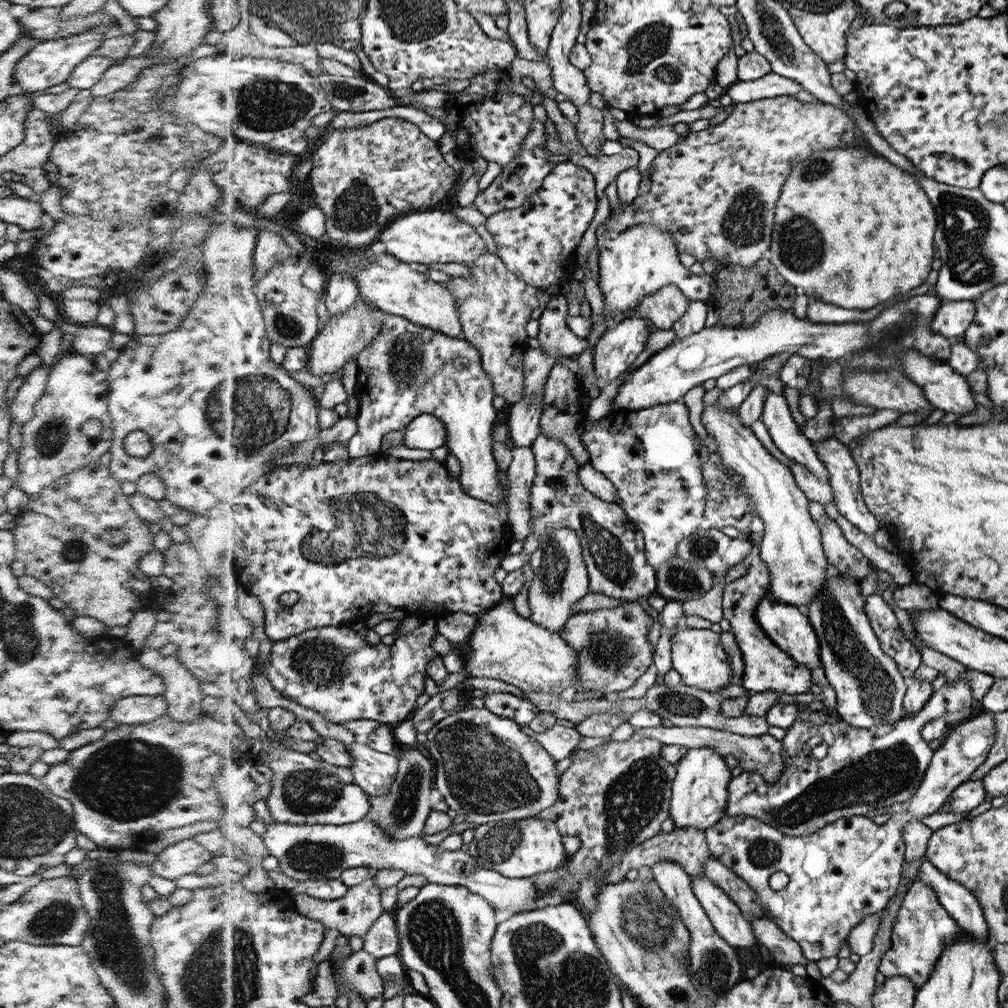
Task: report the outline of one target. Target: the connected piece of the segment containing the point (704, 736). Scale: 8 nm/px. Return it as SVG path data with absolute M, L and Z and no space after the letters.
M660 727L635 728L635 732L640 732L650 738L655 738L663 744L686 746L686 748L711 748L718 751L726 758L730 758L732 763L739 763L743 766L743 771L755 771L764 776L768 782L776 782L784 773L783 744L781 740L772 737L769 733L747 737L738 735L725 730L711 729L706 727Z

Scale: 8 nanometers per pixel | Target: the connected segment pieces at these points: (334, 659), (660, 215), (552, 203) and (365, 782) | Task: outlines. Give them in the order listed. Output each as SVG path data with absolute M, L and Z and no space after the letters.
M438 619L425 620L422 628L406 636L396 635L393 645L371 645L365 641L357 629L330 626L300 634L284 641L276 641L271 660L266 669L268 678L286 697L302 706L321 712L330 722L344 725L355 720L377 720L391 726L411 719L415 714L418 700L426 694L426 680L431 662L442 655L433 645L439 636Z
M793 95L737 103L729 114L729 118L723 120L722 123L710 125L708 128L698 132L690 130L683 139L680 139L680 142L678 142L676 146L660 151L658 157L651 163L652 172L649 176L651 187L649 191L645 194L639 194L626 206L625 211L621 215L612 214L608 217L604 221L604 228L607 232L616 232L617 234L637 224L660 226L663 227L663 230L670 230L671 234L674 234L675 245L678 246L680 255L684 252L688 252L688 254L693 254L696 260L701 263L704 260L711 259L716 261L718 265L737 264L738 266L744 267L752 266L755 262L762 260L762 254L770 248L775 221L775 208L781 195L782 187L786 184L786 180L790 176L792 169L806 158L811 157L816 151L846 147L844 142L842 142L842 134L853 130L856 125L848 110L842 107L822 102L817 104L801 102Z
M562 158L555 165L555 168L551 170L551 173L548 174L546 180L543 182L542 189L538 189L522 206L515 209L501 210L499 213L487 217L485 226L488 232L492 234L494 242L497 244L497 254L506 263L508 270L511 270L520 279L523 279L525 283L531 284L536 289L546 290L548 286L552 286L551 284L562 286L561 284L564 283L572 283L574 278L576 278L577 258L579 257L578 244L582 242L583 234L587 232L598 212L596 211L596 203L596 178L594 178L594 174L590 173L585 167L574 165L570 160Z
M358 740L350 746L353 754L352 770L356 782L371 796L382 797L391 791L401 766L400 754L376 750L367 740Z

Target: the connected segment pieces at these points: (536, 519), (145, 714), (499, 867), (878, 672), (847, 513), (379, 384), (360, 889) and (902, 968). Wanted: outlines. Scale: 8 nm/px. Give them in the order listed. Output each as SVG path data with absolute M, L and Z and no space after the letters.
M540 436L530 447L535 456L535 477L530 488L530 530L539 539L550 530L570 528L581 542L583 560L589 576L589 590L626 601L634 601L641 596L656 594L658 589L658 572L649 564L647 547L644 546L643 533L635 528L628 519L627 512L618 503L606 502L584 488L577 472L581 467L577 459L567 449L562 438Z
M127 696L113 704L110 719L119 724L152 722L167 712L168 703L162 696Z
M543 818L504 819L478 825L469 851L482 868L499 871L508 878L528 879L562 865L566 856L560 833L555 822Z
M850 574L828 577L823 589L816 595L815 600L807 605L804 612L821 640L824 672L836 691L838 719L851 723L854 727L872 729L885 722L899 721L905 716L903 706L909 682L903 678L895 659L881 647L879 636L872 628L871 618L866 613L867 597L861 594L861 582L862 579Z
M836 438L826 439L822 442L814 443L817 447L818 456L820 460L827 467L828 474L830 474L829 486L832 488L836 508L844 519L848 520L853 526L856 526L858 531L868 535L873 539L874 533L879 529L878 519L872 514L871 510L866 507L864 498L860 487L860 473L857 464L852 458L850 447L846 446L842 441Z
M387 313L387 321L385 322L382 332L379 337L373 342L358 358L360 363L361 375L359 376L358 388L356 397L360 402L360 413L356 418L359 422L359 433L349 440L349 452L350 456L354 458L362 458L369 454L376 454L383 452L384 437L396 430L402 430L410 426L416 418L422 415L436 415L445 421L449 432L449 444L451 452L461 461L462 473L461 479L464 488L466 488L468 494L474 496L483 502L490 504L496 504L496 507L500 507L504 503L504 492L502 492L503 483L498 478L498 470L496 470L496 462L494 462L494 454L492 454L492 426L496 422L496 410L492 406L492 385L490 375L486 373L482 363L482 355L479 350L476 350L472 343L464 337L453 337L452 335L446 335L443 331L434 330L432 327L422 326L419 323L412 322L411 319L400 315L394 315Z
M370 868L371 877L362 884L355 886L349 890L344 898L338 900L320 900L309 894L298 894L293 897L296 909L303 915L308 915L323 922L327 928L337 928L342 935L346 935L351 939L354 936L364 936L370 932L370 929L376 924L376 921L384 916L386 908L383 905L383 890L376 885L374 876L378 874L378 870Z
M918 878L910 884L897 910L896 920L892 923L890 948L879 962L878 971L886 979L902 976L912 980L918 988L925 986L944 949L956 944L962 937L962 926L948 913L939 899L935 890Z

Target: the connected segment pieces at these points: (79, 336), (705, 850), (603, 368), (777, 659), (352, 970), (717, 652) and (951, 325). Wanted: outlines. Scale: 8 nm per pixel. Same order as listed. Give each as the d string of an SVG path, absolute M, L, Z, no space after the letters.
M63 322L60 330L64 333L66 342L73 345L72 352L83 355L97 355L109 348L112 332L98 324L77 324Z
M693 826L690 828L675 828L670 833L660 832L655 837L649 838L642 844L635 846L634 849L629 850L623 860L610 870L607 870L603 877L607 883L616 884L626 878L626 874L632 868L639 869L644 866L653 868L657 862L669 860L683 868L683 871L686 872L692 882L697 876L705 876L703 864L711 857L714 856L712 856L711 850L708 848L704 828L693 828Z
M635 316L608 328L596 342L592 354L598 382L607 384L624 374L647 348L650 331L648 320Z
M755 560L748 572L728 583L723 589L723 618L732 627L731 632L742 653L744 674L740 685L751 693L777 692L778 694L804 694L811 692L811 668L793 659L777 643L772 642L767 632L760 627L756 617L759 602L771 598L771 572L764 560Z
M362 948L350 956L346 966L340 971L342 978L346 980L346 986L352 989L352 992L362 992L367 1002L386 992L384 978L378 971L378 963L378 957Z
M696 628L678 629L671 638L672 668L679 672L684 685L695 686L706 692L715 693L730 684L734 676L730 659L723 646L723 640L712 630L697 630Z
M943 301L932 319L931 329L936 334L955 340L963 336L975 320L976 307L973 301Z

